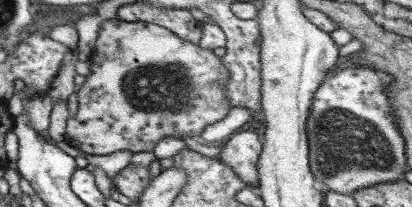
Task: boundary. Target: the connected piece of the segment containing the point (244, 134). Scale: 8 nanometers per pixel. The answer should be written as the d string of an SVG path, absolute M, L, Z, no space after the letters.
M243 128L234 133L222 148L217 158L234 167L234 171L242 177L248 188L260 188L258 161L262 158L265 144L252 128Z

